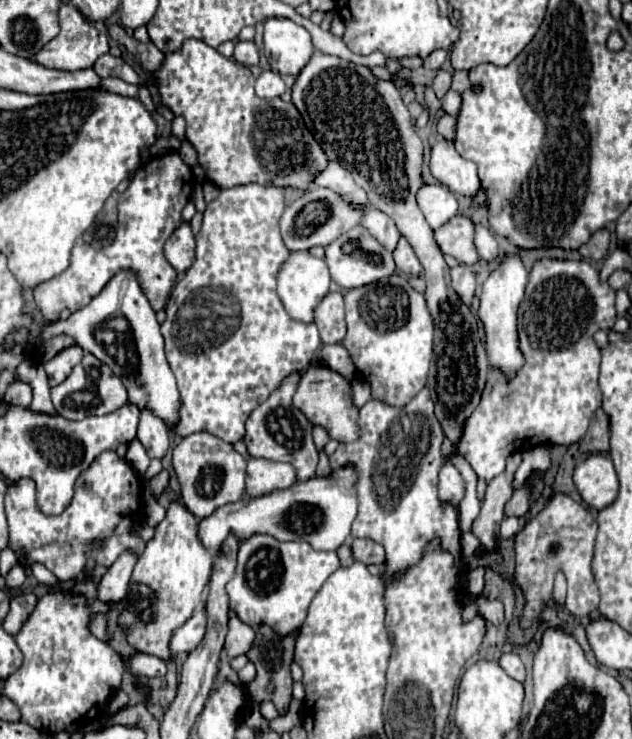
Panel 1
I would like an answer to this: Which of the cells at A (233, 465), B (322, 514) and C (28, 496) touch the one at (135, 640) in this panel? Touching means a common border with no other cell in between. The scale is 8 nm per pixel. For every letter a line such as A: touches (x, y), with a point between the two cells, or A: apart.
A: touches (187, 509)
B: touches (201, 541)
C: touches (143, 549)

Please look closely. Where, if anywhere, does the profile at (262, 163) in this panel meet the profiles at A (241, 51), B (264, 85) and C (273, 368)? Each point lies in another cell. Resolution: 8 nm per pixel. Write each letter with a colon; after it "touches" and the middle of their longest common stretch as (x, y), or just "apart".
A: touches (241, 63)
B: touches (260, 96)
C: touches (254, 182)

